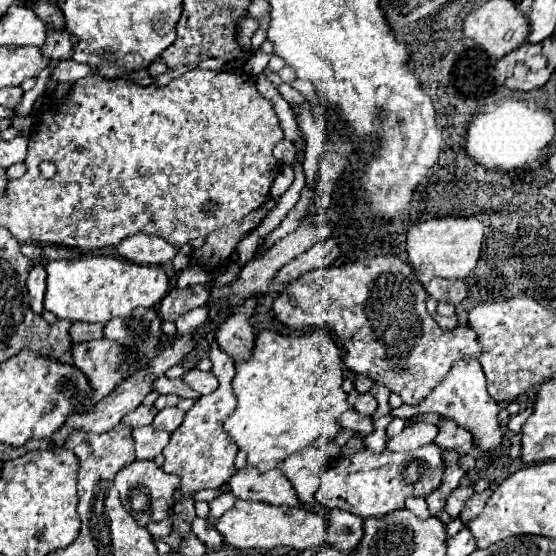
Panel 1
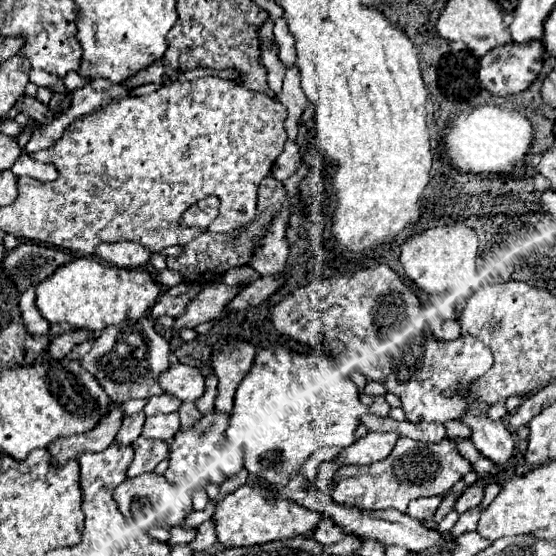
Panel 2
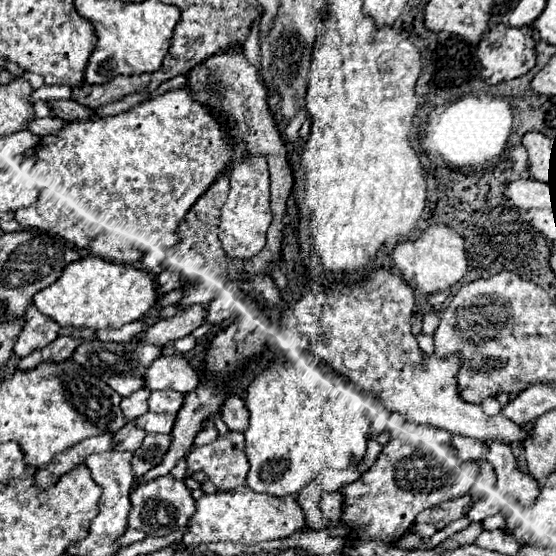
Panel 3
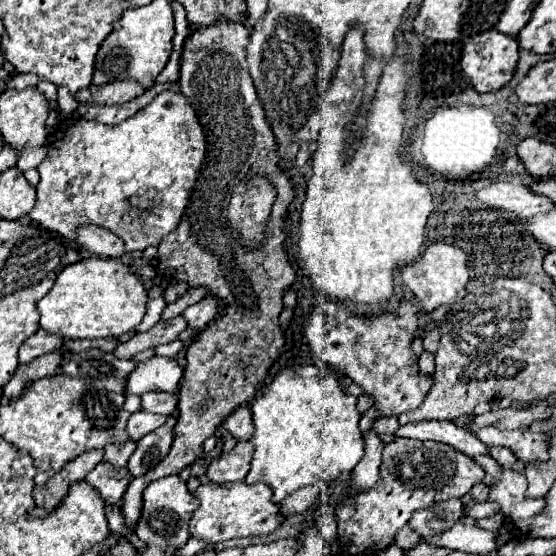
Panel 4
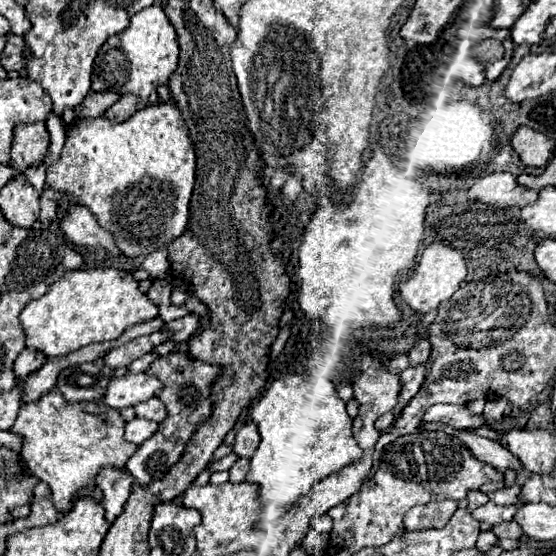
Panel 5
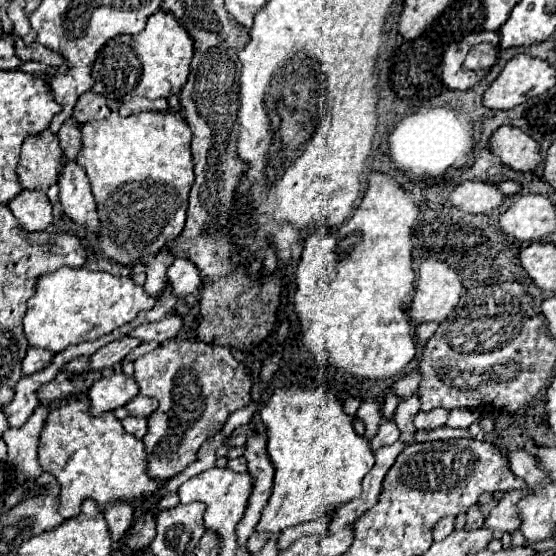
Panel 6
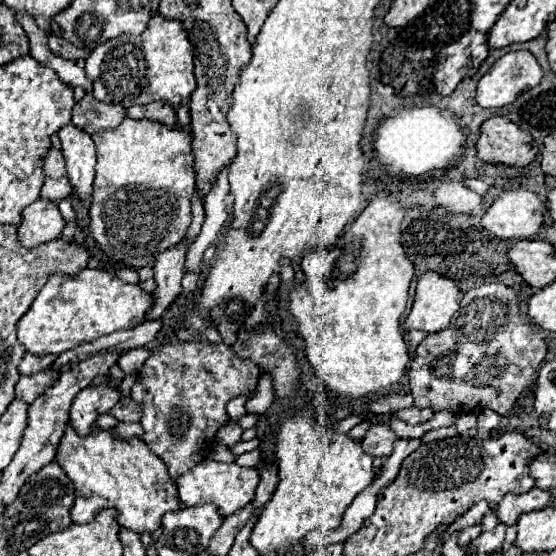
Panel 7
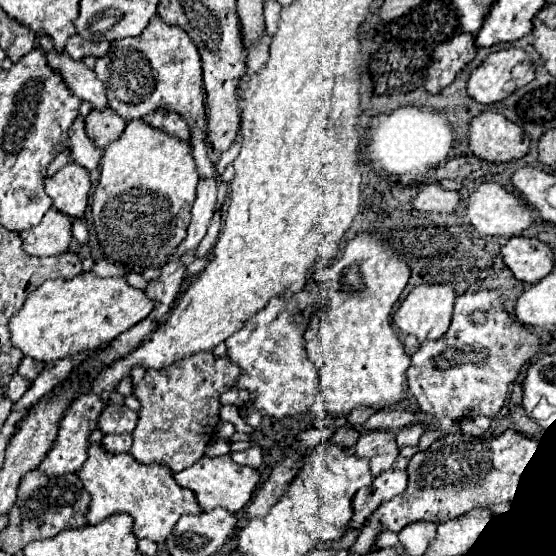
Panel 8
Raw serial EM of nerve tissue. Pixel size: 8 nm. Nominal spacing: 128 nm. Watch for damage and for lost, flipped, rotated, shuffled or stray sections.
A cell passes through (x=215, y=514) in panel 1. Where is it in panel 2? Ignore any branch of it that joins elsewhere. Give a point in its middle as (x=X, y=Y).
(x=208, y=532)

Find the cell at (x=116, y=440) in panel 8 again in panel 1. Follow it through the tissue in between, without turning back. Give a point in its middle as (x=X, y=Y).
(x=170, y=419)

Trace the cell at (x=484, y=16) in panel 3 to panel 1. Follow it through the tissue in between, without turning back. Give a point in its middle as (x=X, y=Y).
(x=500, y=31)

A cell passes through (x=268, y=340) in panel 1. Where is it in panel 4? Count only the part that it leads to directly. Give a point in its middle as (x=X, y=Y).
(x=306, y=427)

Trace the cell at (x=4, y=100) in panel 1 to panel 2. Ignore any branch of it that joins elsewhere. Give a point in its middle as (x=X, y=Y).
(x=30, y=107)

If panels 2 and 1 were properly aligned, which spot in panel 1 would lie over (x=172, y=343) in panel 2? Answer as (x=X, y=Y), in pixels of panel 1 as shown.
(x=176, y=340)

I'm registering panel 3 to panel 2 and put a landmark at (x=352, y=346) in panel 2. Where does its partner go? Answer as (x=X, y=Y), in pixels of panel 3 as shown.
(x=349, y=342)

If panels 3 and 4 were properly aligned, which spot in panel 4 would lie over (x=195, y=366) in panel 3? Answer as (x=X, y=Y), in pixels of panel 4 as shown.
(x=195, y=365)

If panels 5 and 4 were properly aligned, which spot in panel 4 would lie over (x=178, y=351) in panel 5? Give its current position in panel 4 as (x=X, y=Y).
(x=177, y=347)

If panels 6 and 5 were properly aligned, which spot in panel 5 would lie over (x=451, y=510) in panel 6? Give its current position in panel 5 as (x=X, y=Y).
(x=446, y=504)

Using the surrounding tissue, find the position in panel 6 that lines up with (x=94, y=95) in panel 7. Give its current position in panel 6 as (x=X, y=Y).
(x=94, y=95)

